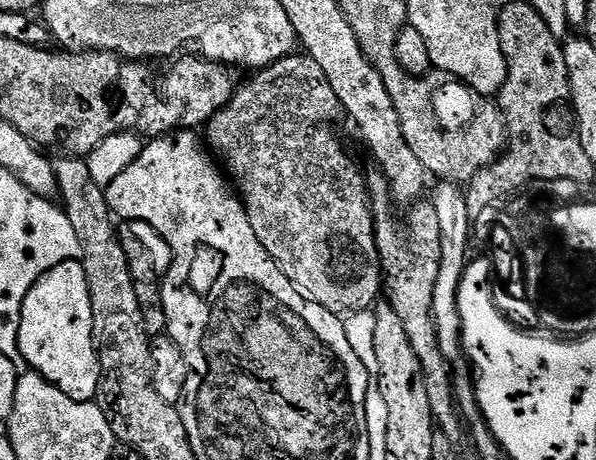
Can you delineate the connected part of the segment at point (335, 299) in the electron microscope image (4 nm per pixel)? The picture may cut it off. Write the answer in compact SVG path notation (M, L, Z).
M293 53L287 55L285 59L279 59L277 63L257 70L256 75L248 84L237 86L236 92L232 94L224 110L220 114L208 120L206 132L206 143L217 156L224 158L223 166L228 166L227 174L234 184L250 217L250 226L254 229L254 237L262 241L266 253L286 273L286 277L296 288L304 292L304 296L310 301L325 307L330 313L341 317L352 315L356 311L369 310L381 298L382 295L382 272L380 269L380 254L376 244L376 234L374 233L374 221L372 220L372 204L368 198L368 185L365 172L360 172L360 167L348 156L348 151L344 148L342 140L336 136L336 123L332 119L324 119L324 115L340 115L342 108L334 89L330 89L330 81L326 81L326 73L318 66L318 61L314 61L307 53Z

